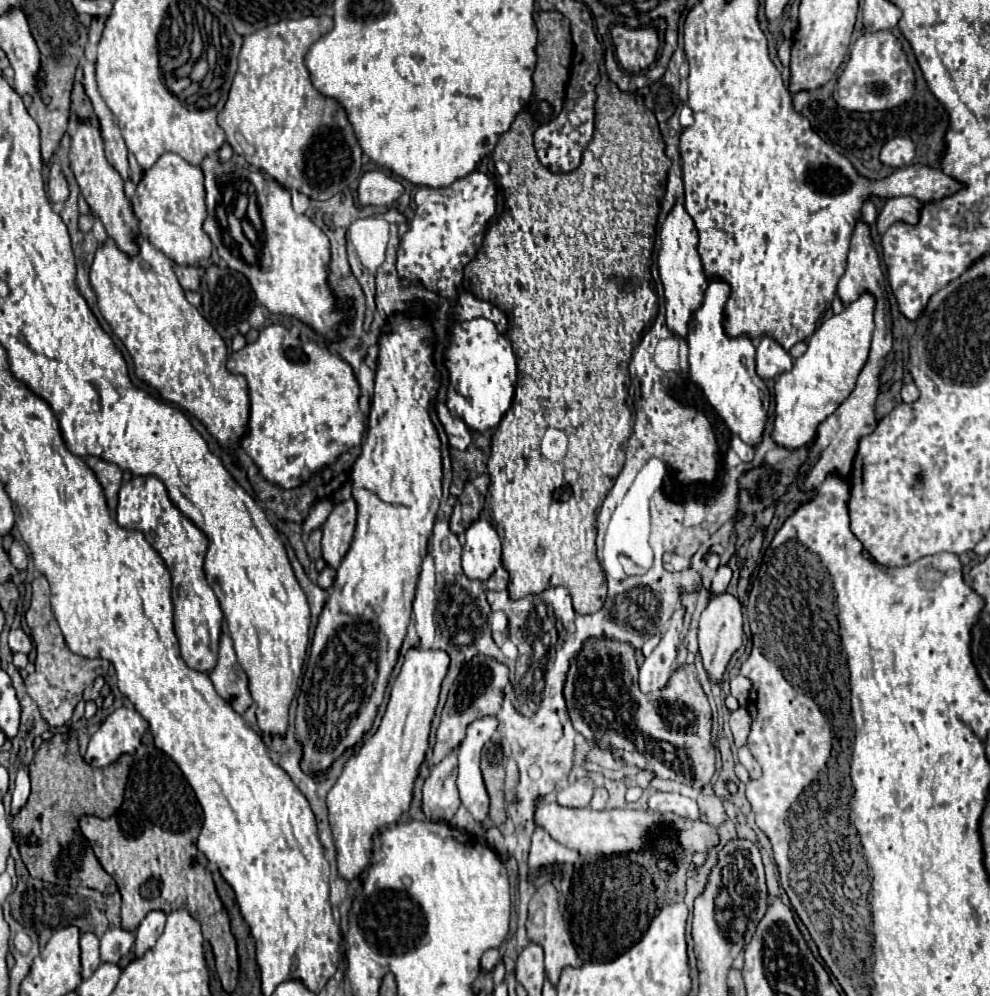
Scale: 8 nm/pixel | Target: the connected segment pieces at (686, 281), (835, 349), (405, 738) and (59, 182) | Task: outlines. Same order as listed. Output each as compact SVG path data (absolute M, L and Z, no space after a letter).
M676 202L662 224L660 230L662 248L658 254L658 268L660 268L660 280L664 284L664 296L666 296L666 326L676 336L686 336L688 322L694 310L700 308L700 302L704 298L704 290L708 288L708 276L704 274L702 260L698 254L698 230L690 218L690 214L684 210L682 202Z
M862 294L842 314L828 318L810 338L808 350L794 362L790 372L778 376L774 386L774 428L772 438L786 450L798 450L816 438L818 426L854 390L856 378L868 358L874 330L874 298Z
M408 650L376 734L364 740L356 756L348 758L338 782L328 792L338 874L344 880L354 880L360 876L360 872L370 864L372 836L382 826L396 822L410 808L414 778L428 750L430 722L448 664L450 658L442 650Z
M54 162L50 166L50 174L48 174L48 196L52 202L66 202L68 198L68 182L60 170L60 164Z

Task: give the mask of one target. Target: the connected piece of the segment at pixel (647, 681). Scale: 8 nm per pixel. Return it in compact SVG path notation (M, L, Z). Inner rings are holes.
M676 610L670 620L670 628L662 636L660 644L654 648L654 652L644 660L640 666L640 676L638 676L638 686L640 690L646 692L656 692L666 686L668 678L674 672L674 660L676 660L676 646L678 646L678 636L682 630L682 616L684 610Z

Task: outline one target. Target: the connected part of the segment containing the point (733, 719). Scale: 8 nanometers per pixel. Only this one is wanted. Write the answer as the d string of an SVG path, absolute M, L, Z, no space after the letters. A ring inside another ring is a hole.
M746 710L732 712L732 716L730 716L730 728L732 728L732 734L734 734L736 746L738 748L744 746L746 738L748 738L748 732L750 732L750 714Z

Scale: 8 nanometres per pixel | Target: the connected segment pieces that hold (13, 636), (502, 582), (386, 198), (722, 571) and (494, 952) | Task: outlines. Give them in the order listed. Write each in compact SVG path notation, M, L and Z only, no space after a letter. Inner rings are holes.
M22 628L10 630L8 644L10 644L10 650L12 650L12 652L24 652L24 654L30 654L30 650L32 650L32 640L30 640L30 636L28 636Z
M500 566L500 568L490 576L490 580L486 582L486 586L488 586L488 590L504 590L504 588L508 586L508 572L506 572L506 568Z
M384 170L366 172L358 184L360 206L390 206L404 192L404 186Z
M720 564L720 568L716 570L714 578L712 578L712 586L710 586L710 596L716 596L720 592L726 590L726 586L730 584L732 578L732 568L728 564Z
M492 948L492 950L486 950L484 956L482 956L482 968L484 970L492 970L496 966L496 962L500 960L500 950L498 948Z

